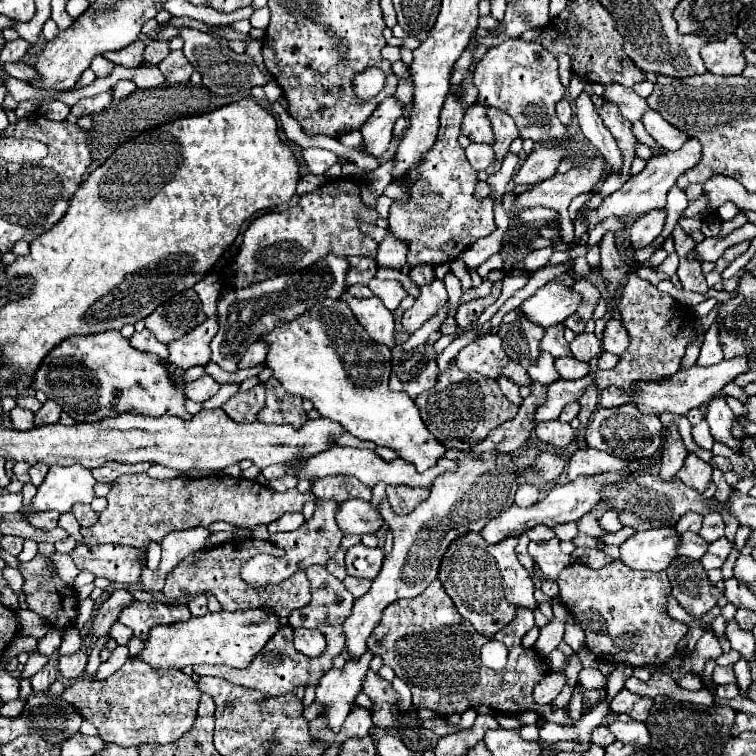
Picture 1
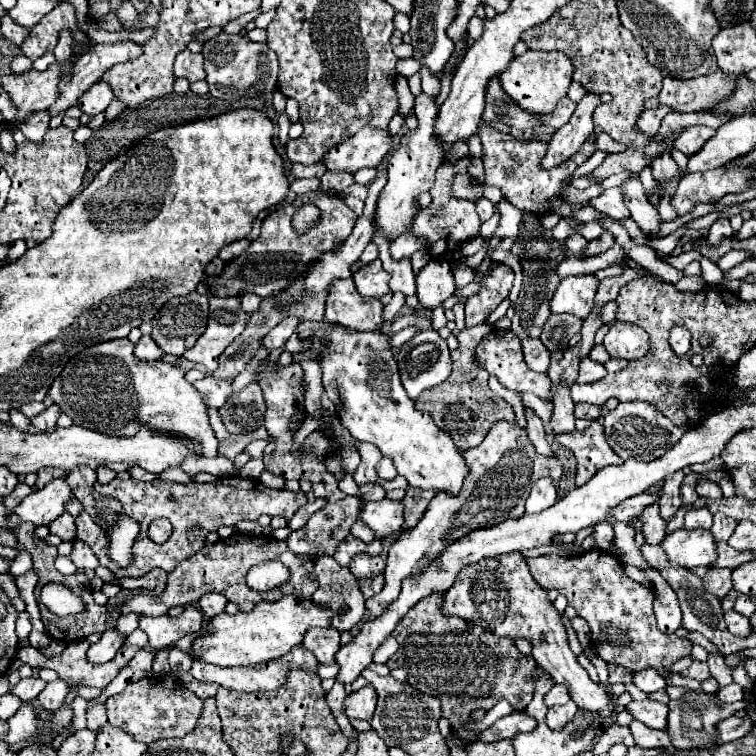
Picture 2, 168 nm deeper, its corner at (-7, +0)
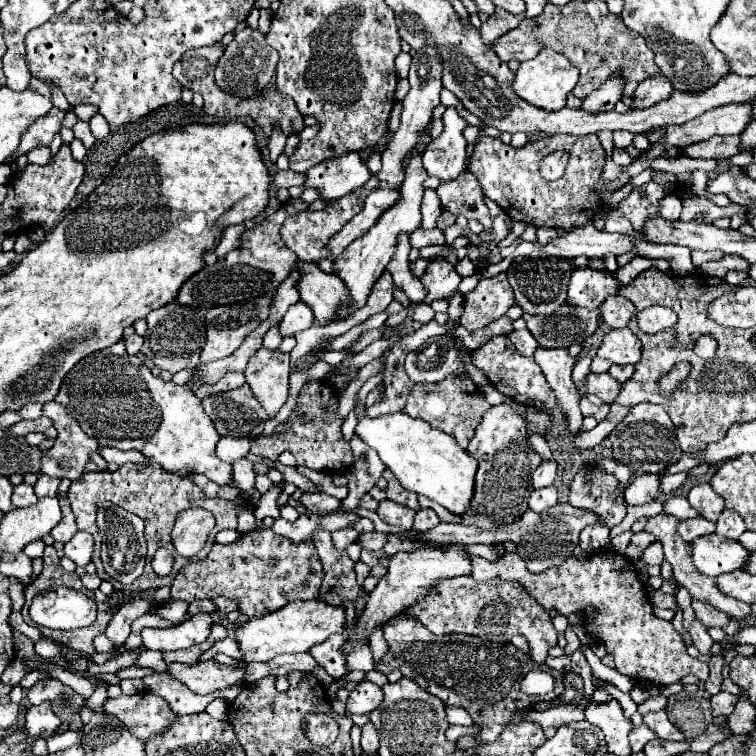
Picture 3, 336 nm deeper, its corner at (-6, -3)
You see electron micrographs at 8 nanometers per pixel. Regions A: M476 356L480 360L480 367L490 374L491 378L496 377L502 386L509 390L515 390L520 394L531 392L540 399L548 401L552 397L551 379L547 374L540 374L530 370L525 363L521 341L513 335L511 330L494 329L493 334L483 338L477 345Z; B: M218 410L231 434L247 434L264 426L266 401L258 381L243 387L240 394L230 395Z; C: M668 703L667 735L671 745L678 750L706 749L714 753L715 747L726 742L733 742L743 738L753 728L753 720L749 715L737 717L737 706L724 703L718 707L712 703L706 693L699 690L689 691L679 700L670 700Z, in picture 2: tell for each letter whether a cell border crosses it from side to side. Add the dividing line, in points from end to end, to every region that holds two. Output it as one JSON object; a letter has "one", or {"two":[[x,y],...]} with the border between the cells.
{"A":"one","B":"one","C":{"two":[[734,715],[726,717],[717,726],[718,744]]}}

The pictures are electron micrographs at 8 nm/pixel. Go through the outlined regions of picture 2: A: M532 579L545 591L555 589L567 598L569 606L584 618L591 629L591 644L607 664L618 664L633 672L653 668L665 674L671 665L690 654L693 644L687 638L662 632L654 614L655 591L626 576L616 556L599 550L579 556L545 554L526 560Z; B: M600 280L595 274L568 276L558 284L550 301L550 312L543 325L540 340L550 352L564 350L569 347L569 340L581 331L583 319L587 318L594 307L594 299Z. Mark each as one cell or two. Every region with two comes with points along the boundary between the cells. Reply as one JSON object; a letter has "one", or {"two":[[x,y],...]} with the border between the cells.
{"A":"one","B":{"two":[[551,313],[565,312],[582,319]]}}

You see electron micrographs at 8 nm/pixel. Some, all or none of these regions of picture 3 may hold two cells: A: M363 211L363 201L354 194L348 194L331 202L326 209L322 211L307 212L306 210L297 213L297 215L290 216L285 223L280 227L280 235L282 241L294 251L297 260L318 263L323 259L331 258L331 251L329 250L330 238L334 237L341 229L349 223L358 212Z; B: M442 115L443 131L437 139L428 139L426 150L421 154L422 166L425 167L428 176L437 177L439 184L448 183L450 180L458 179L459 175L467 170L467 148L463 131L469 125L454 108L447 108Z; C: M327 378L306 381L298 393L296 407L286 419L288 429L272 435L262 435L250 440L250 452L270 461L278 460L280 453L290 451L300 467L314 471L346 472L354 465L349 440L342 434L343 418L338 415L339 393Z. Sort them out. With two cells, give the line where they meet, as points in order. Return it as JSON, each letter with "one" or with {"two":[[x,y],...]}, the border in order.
{"A":"one","B":"one","C":"one"}

